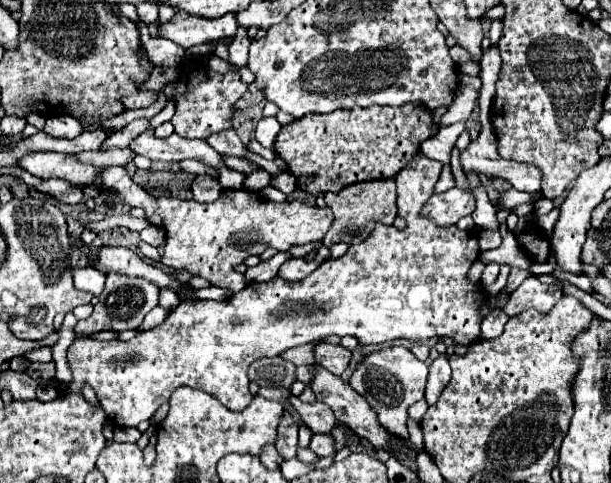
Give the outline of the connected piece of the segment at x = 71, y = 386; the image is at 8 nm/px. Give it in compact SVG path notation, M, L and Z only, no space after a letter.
M418 153L398 175L396 175L396 185L398 185L398 213L400 217L408 223L406 229L397 229L396 227L386 227L384 223L374 223L372 227L372 233L362 241L362 243L356 243L356 245L350 245L348 251L338 257L338 259L328 259L324 261L318 269L314 269L308 277L300 279L300 281L286 281L282 277L274 277L266 283L248 283L242 291L234 293L230 299L226 301L202 301L202 303L186 303L182 301L172 313L168 313L166 321L158 327L152 327L140 335L136 335L134 339L130 341L96 341L96 339L90 339L90 337L76 337L74 343L68 347L68 365L72 369L72 381L70 383L62 383L58 381L58 391L60 393L82 393L84 385L90 385L96 395L98 395L98 401L102 405L102 409L106 411L106 415L110 419L114 419L116 425L120 427L136 427L140 421L146 421L146 419L152 419L154 411L166 403L170 399L170 395L178 389L178 387L192 387L192 389L202 389L206 393L210 393L212 397L216 397L218 401L222 401L228 409L232 411L242 411L250 401L252 401L252 395L248 393L248 375L246 375L246 369L252 361L260 359L260 357L274 357L274 355L280 355L284 353L286 349L292 349L296 345L304 345L304 343L314 343L314 341L320 341L328 335L354 335L358 337L358 341L362 345L372 345L372 343L386 343L386 341L392 341L392 339L414 339L414 341L424 341L424 339L430 339L430 337L450 337L454 339L456 343L460 345L470 345L474 341L480 339L480 313L478 313L478 307L484 305L486 301L486 295L484 295L484 289L480 285L472 285L468 279L466 279L466 273L470 269L470 265L478 259L478 235L474 235L472 231L460 231L456 225L450 225L450 227L434 227L434 223L430 223L428 219L420 217L420 209L422 205L430 199L432 195L432 189L434 189L434 183L438 179L442 171L442 163L438 161L432 161L428 157L424 157L422 153Z

